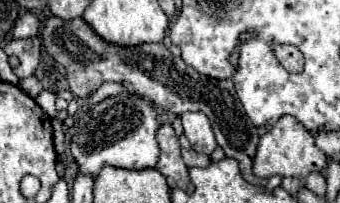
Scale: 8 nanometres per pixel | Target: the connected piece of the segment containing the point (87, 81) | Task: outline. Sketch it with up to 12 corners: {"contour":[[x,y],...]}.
{"contour":[[47,16],[45,52],[71,92],[103,82],[173,114],[201,110],[249,184],[257,128],[233,82],[163,44],[121,48],[83,18]]}

